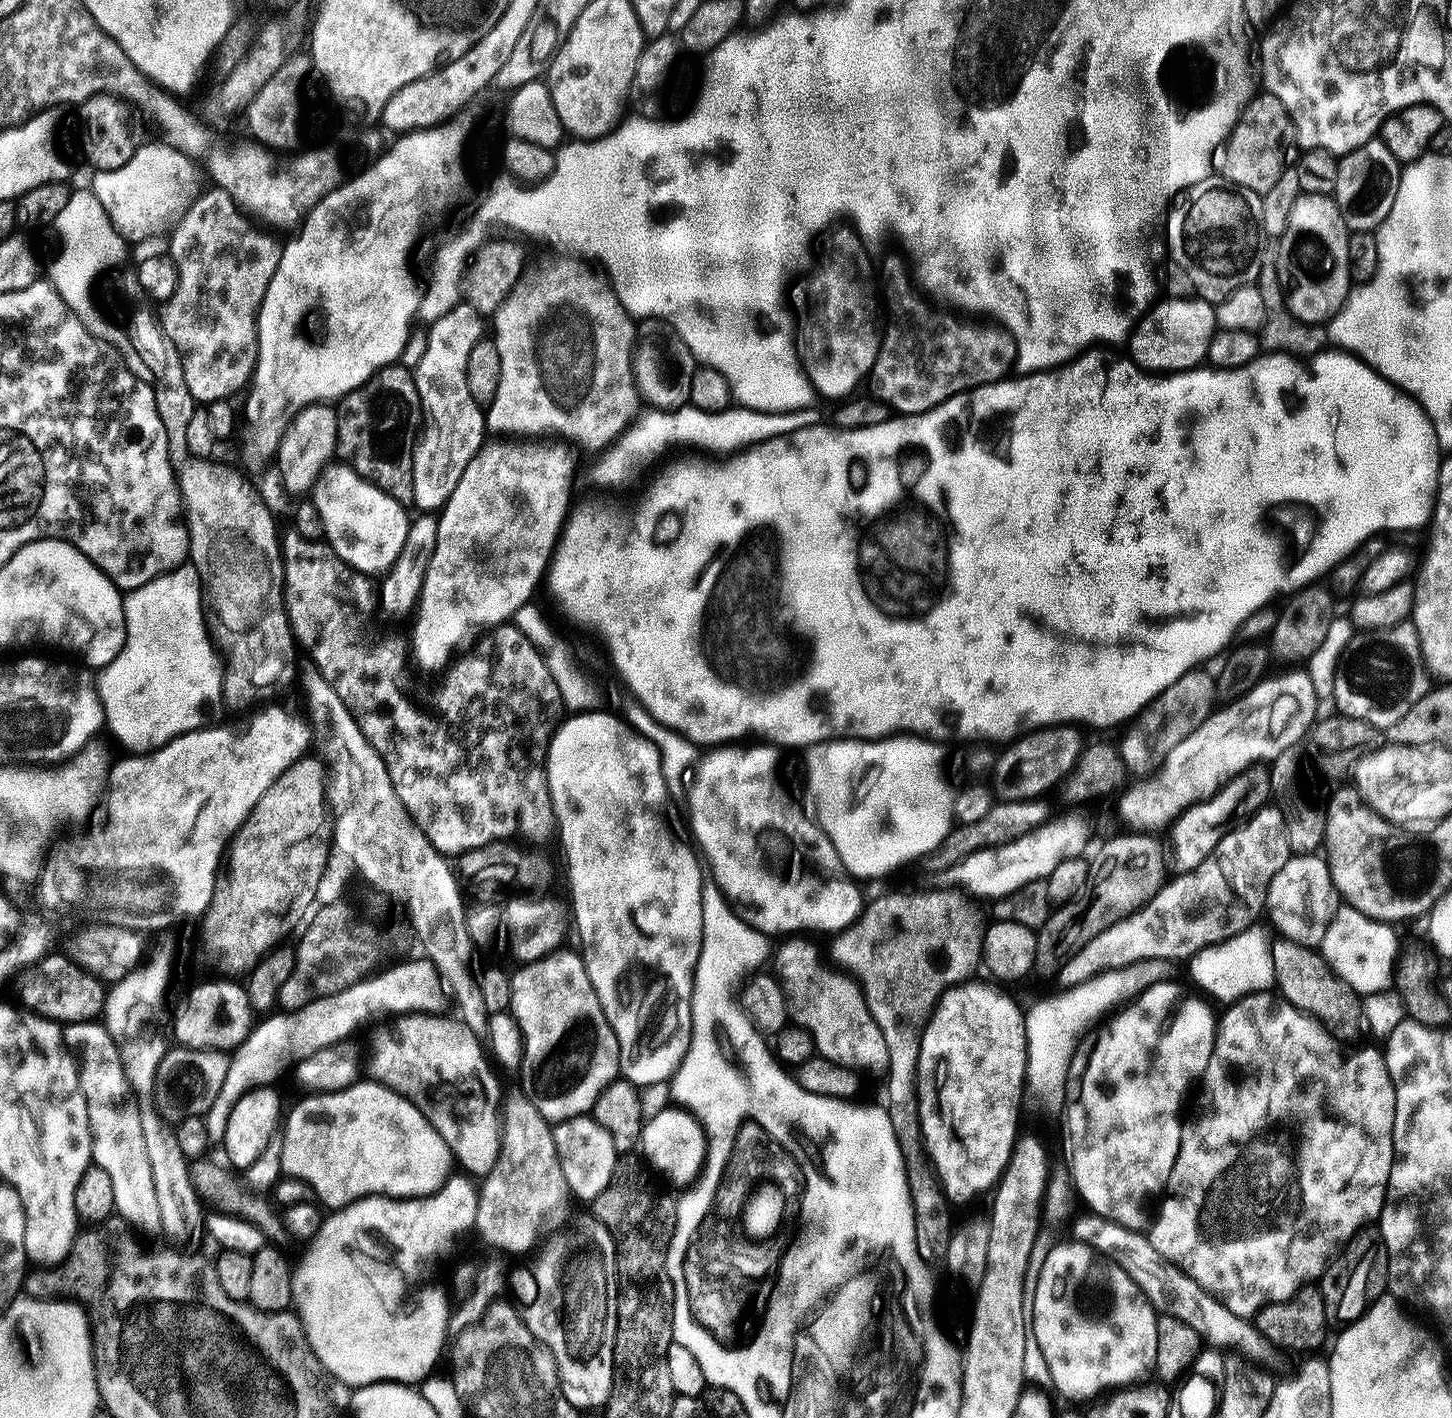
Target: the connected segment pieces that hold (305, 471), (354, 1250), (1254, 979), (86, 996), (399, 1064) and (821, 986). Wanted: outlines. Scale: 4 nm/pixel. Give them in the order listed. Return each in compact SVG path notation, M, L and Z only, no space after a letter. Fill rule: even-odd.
M311 404L292 417L288 429L282 434L282 442L274 457L274 465L280 471L280 484L292 496L311 493L316 480L324 475L324 469L336 456L336 408L328 404Z
M449 1175L448 1181L428 1196L415 1198L387 1198L368 1197L363 1201L356 1201L347 1207L333 1211L325 1215L324 1225L319 1234L307 1245L304 1266L300 1272L292 1275L292 1303L294 1311L304 1326L304 1333L314 1350L316 1357L322 1362L322 1366L331 1376L338 1378L349 1386L363 1386L365 1384L383 1384L395 1382L397 1384L415 1385L425 1378L433 1375L436 1363L444 1352L444 1339L448 1336L448 1324L450 1328L450 1310L448 1314L448 1292L449 1289L439 1284L440 1263L456 1248L456 1243L463 1238L467 1232L471 1233L476 1227L476 1215L480 1197L478 1188L467 1175Z
M1260 922L1252 924L1234 938L1223 940L1214 947L1204 947L1189 957L1187 967L1190 976L1205 995L1229 1004L1250 993L1269 991L1275 987L1272 940L1268 936L1269 929L1264 929L1262 925Z
M45 954L31 968L23 969L19 977L23 1005L40 1016L65 1025L95 1021L104 1011L106 997L106 988L100 976L85 969L73 957L71 960L68 956L52 955Z
M438 1014L405 1015L399 1021L400 1044L396 1040L388 1040L384 1048L373 1054L371 1075L379 1083L392 1088L400 1096L405 1096L414 1106L418 1106L418 1110L430 1122L430 1126L438 1130L442 1142L446 1142L446 1146L452 1151L453 1161L459 1167L461 1164L465 1168L461 1169L469 1177L483 1178L494 1170L500 1157L502 1091L500 1092L500 1084L492 1073L493 1065L489 1057L486 1052L484 1057L484 1052L480 1049L481 1037L471 1032L462 1022L441 1018Z
M784 938L780 945L775 945L776 969L774 975L784 991L786 1006L791 1023L798 1028L804 1028L812 1036L816 1052L824 1060L833 1060L836 1064L843 1064L845 1068L861 1070L860 1068L887 1069L887 1052L885 1039L878 1022L871 1016L868 1003L864 997L864 989L847 971L833 966L808 940L804 938Z

